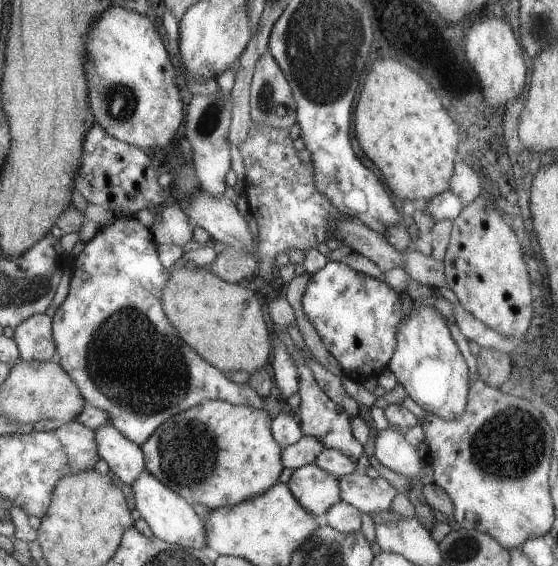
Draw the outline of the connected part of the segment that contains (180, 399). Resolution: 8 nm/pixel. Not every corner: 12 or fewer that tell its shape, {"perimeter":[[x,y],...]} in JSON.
{"perimeter":[[155,237],[70,261],[55,359],[139,447],[204,401],[263,409],[181,342]]}

